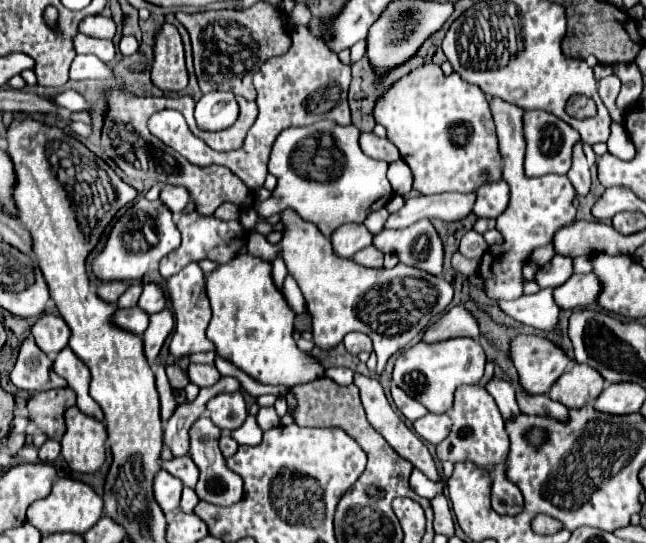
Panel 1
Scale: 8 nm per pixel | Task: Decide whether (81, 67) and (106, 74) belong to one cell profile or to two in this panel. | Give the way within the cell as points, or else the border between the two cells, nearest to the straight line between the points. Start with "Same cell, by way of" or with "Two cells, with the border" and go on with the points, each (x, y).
Same cell, by way of (92, 71)

